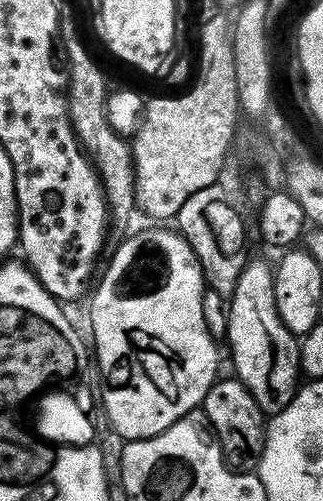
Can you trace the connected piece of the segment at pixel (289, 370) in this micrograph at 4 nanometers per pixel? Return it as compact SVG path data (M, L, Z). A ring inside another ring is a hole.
M245 261L243 270L240 271L236 287L232 289L230 301L227 303L228 312L228 333L226 342L232 345L232 362L236 365L234 370L235 377L246 384L246 388L258 400L261 410L265 415L271 416L284 410L292 403L298 389L298 381L301 377L300 372L300 344L297 335L282 324L282 316L278 316L278 308L274 300L274 270L271 265L267 266L264 262Z

